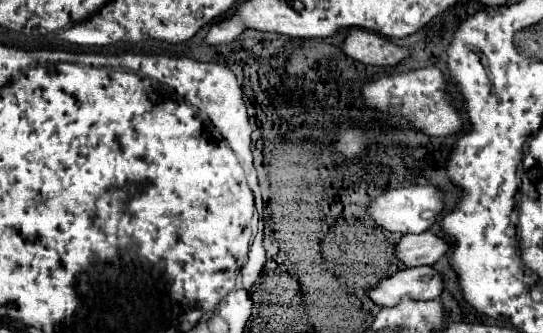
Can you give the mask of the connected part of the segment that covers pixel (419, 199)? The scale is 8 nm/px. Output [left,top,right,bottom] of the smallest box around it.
[367,186,443,234]

